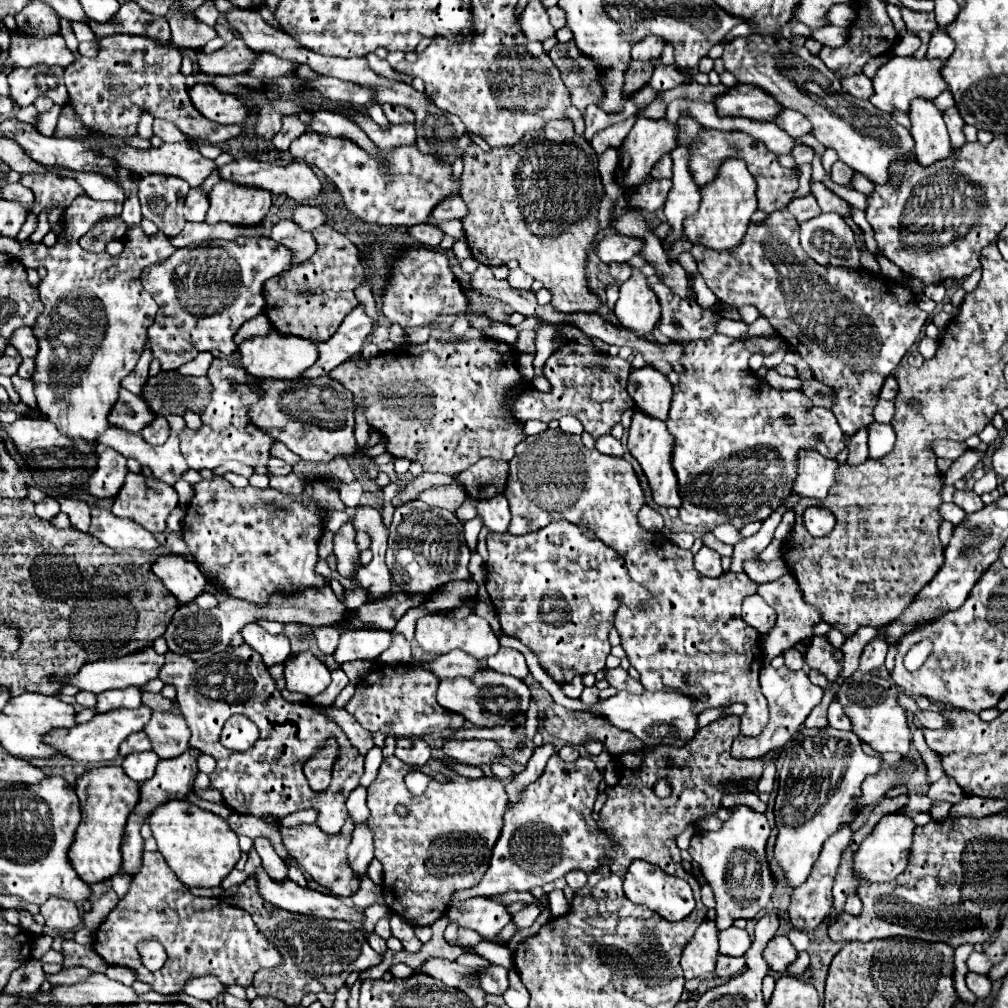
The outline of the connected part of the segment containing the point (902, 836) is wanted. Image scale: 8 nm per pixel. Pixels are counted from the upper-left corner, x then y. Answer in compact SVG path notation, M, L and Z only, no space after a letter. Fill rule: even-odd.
M890 812L890 814L886 814L876 824L872 834L860 844L860 848L858 848L856 856L854 856L856 874L862 880L872 880L872 882L894 880L900 872L904 872L904 868L908 864L914 828L916 828L916 824L914 824L914 820L908 814L904 814L904 812Z

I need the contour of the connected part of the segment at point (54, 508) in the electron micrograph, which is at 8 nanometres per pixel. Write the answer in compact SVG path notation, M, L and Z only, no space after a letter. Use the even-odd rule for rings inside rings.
M44 500L44 502L36 504L36 514L44 520L52 520L58 512L60 512L60 504L56 500Z

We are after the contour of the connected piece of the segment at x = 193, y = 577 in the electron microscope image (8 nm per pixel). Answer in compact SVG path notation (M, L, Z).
M166 554L158 556L152 564L152 572L164 582L164 586L176 596L180 604L192 602L198 594L204 592L206 578L202 576L196 564L190 564L180 554Z

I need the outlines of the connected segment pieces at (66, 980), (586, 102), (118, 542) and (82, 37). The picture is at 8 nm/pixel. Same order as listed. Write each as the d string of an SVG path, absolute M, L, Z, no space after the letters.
M68 968L68 970L60 970L58 974L48 974L48 982L50 984L80 984L84 982L88 976L92 976L92 972L88 968Z
M570 40L570 42L566 42L566 44L558 42L548 54L550 54L552 62L556 64L556 68L562 72L562 80L564 80L564 84L568 86L568 90L570 90L570 94L572 94L572 104L574 104L580 112L584 112L586 106L590 106L590 104L600 104L600 100L604 100L604 86L600 84L602 70L592 68L592 64L590 64L592 58L584 56L584 54L576 48L576 42L574 42L574 40Z
M92 504L92 524L90 534L96 536L102 544L110 546L114 552L122 552L128 548L140 548L140 550L154 550L158 546L152 532L140 528L132 520L120 520L112 516L110 510L106 510L100 504Z
M72 22L71 26L79 42L96 40L96 36L89 26L78 22Z

